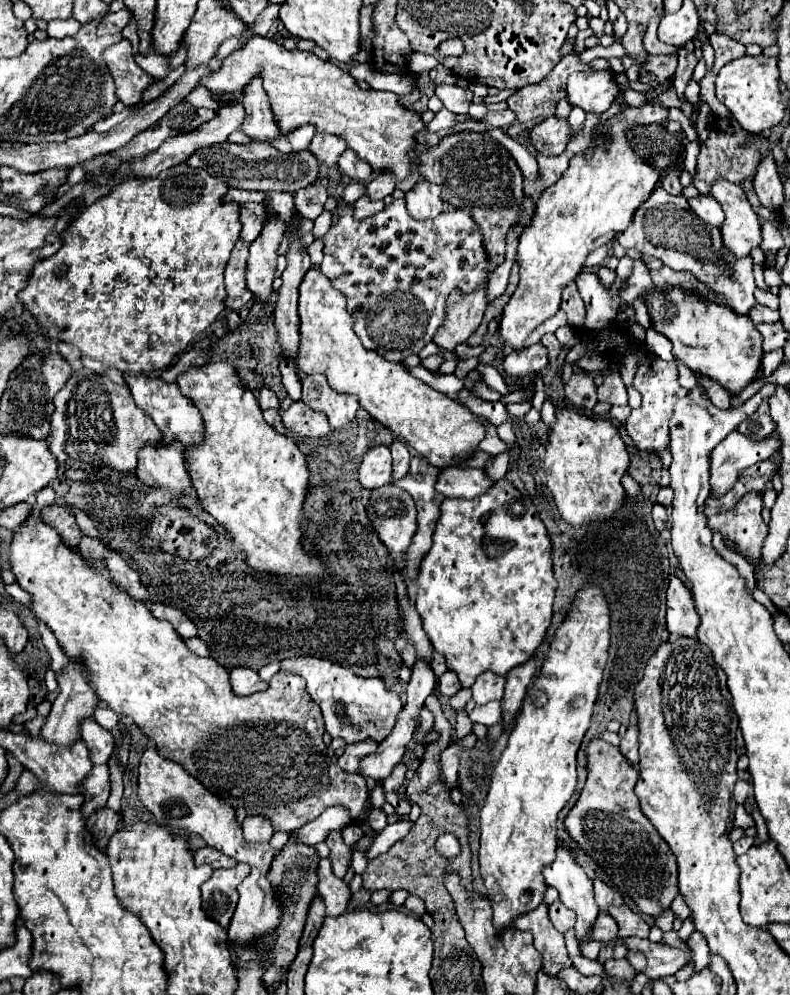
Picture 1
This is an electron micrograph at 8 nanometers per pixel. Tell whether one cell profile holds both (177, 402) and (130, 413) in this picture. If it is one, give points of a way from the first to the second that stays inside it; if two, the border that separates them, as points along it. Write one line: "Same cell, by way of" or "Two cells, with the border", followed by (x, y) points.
Two cells, with the border (125, 385), (129, 388), (137, 407), (144, 410), (153, 420), (153, 423), (161, 430), (164, 437), (163, 441)

